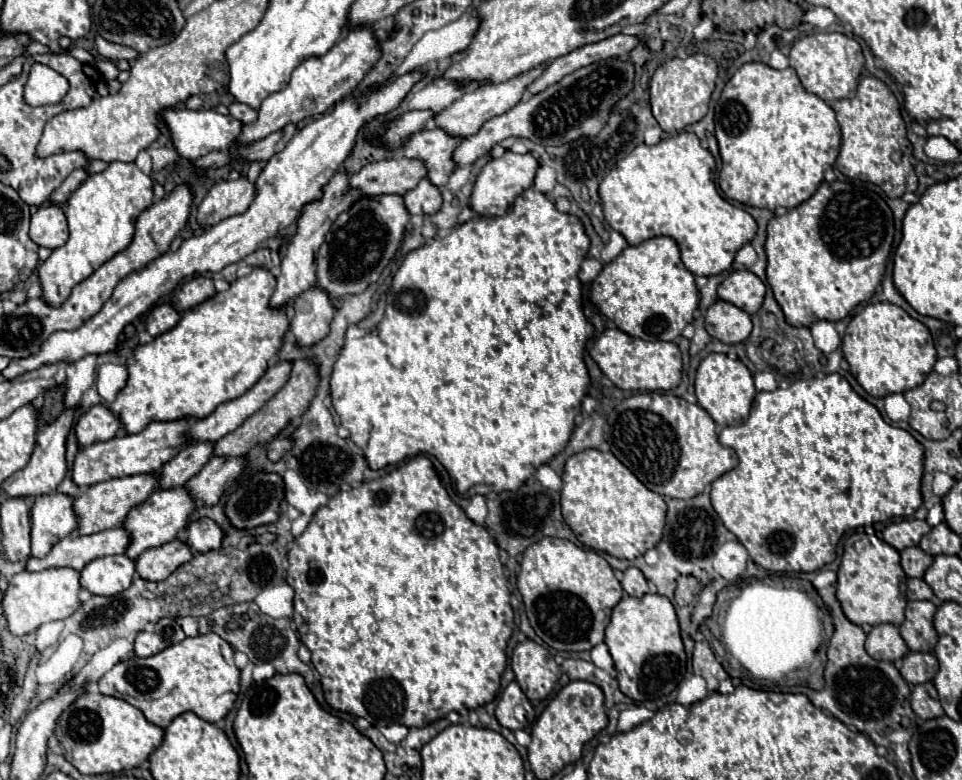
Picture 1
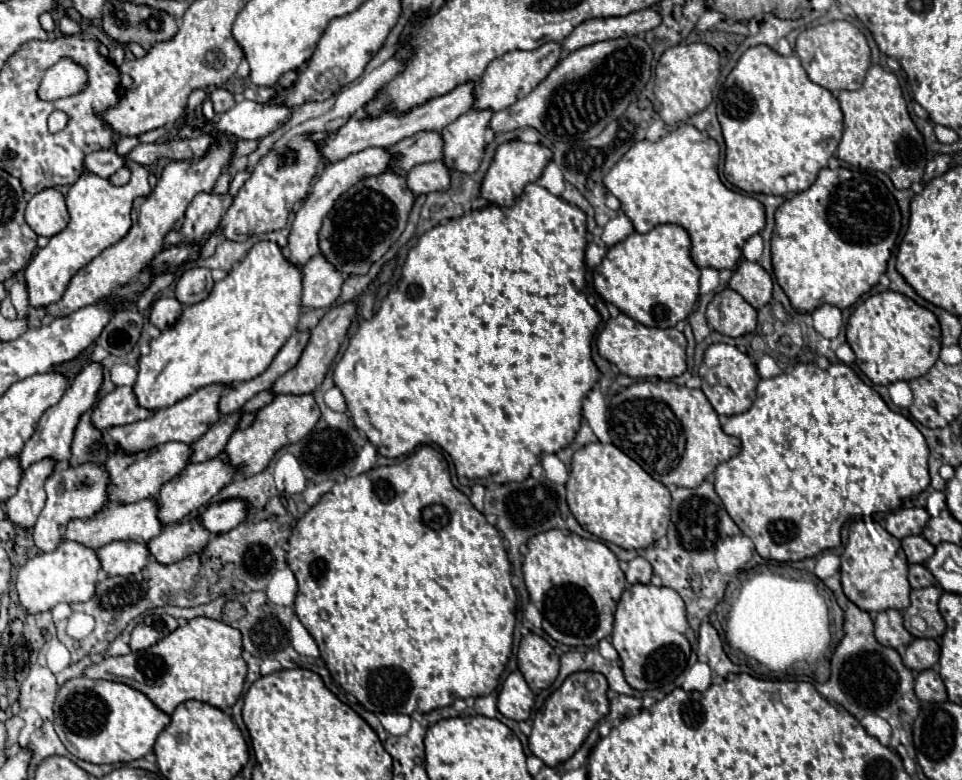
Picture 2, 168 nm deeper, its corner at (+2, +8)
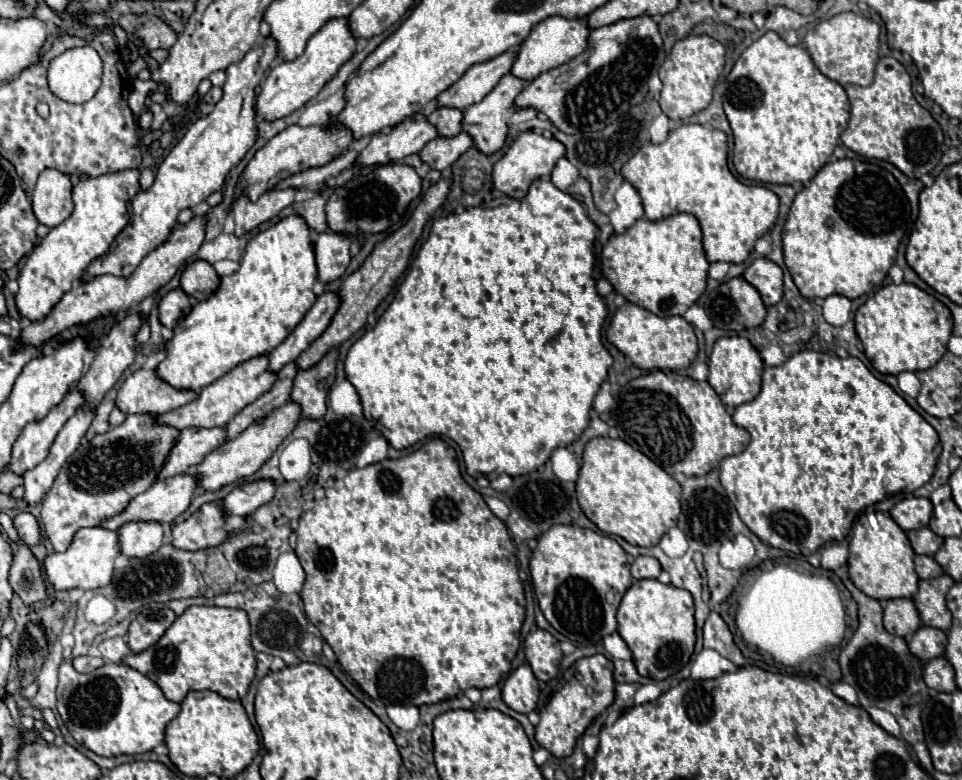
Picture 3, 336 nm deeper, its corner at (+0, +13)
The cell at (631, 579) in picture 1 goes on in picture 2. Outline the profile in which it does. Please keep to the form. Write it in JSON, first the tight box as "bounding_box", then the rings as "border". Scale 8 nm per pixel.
{"bounding_box":[625,557,653,585],"border":[[[635,557],[627,563],[627,571],[625,571],[625,577],[631,585],[635,583],[649,583],[651,581],[651,575],[653,575],[653,569],[649,565],[649,561],[645,561],[643,557]]]}

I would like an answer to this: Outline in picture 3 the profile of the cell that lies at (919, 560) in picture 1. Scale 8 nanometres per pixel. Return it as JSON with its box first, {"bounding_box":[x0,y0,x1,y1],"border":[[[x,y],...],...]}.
{"bounding_box":[907,528,943,556],"border":[[[919,528],[919,530],[909,530],[907,538],[915,550],[915,554],[925,554],[925,556],[933,556],[939,546],[943,544],[943,538],[939,538],[935,532],[931,532],[929,528]]]}

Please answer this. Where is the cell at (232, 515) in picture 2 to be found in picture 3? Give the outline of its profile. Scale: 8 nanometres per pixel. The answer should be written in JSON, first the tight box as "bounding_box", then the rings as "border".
{"bounding_box":[221,480,275,516],"border":[[[255,480],[233,488],[221,502],[225,516],[249,516],[259,506],[267,504],[275,494],[271,480]]]}

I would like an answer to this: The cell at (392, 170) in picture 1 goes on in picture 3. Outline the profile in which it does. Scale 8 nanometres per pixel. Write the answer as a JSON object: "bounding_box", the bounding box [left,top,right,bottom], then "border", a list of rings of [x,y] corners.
{"bounding_box":[427,108,463,138],"border":[[[435,108],[431,114],[427,114],[427,120],[437,128],[437,134],[441,138],[453,138],[459,134],[461,116],[463,116],[461,112],[449,108]]]}

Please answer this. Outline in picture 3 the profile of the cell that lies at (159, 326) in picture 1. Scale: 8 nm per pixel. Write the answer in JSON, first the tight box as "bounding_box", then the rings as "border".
{"bounding_box":[157,288,191,328],"border":[[[181,288],[171,290],[159,300],[157,312],[159,312],[159,322],[163,326],[175,328],[179,324],[179,320],[191,312],[191,300]]]}

